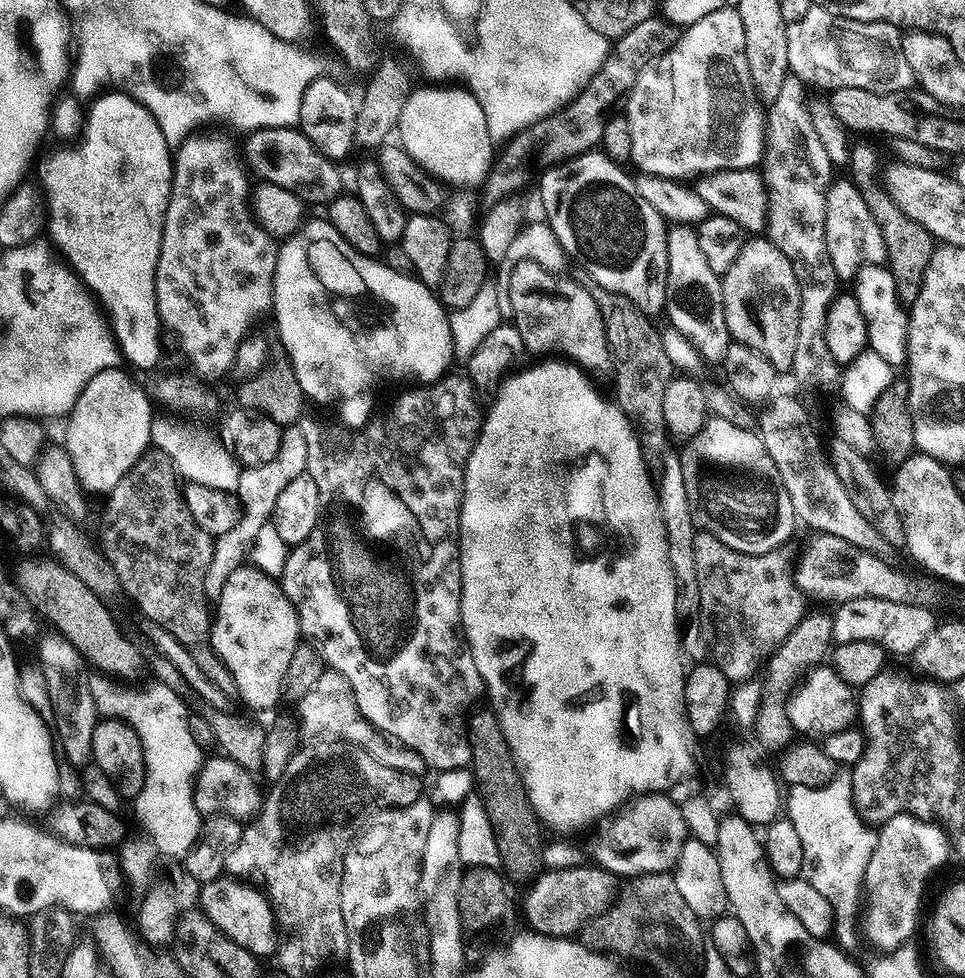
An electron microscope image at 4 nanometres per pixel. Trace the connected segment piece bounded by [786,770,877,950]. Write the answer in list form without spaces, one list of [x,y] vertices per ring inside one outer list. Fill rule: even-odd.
[[[840,770],[826,786],[789,787],[786,818],[794,822],[802,842],[803,879],[808,880],[832,907],[835,943],[845,950],[852,950],[856,944],[856,911],[862,908],[864,871],[870,862],[870,854],[874,854],[877,829],[858,814],[852,801],[851,775]]]

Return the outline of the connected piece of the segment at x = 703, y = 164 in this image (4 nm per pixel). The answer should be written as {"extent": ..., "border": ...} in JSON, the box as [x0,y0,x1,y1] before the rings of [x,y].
{"extent":[626,7,766,181],"border":[[[735,7],[714,10],[714,14],[706,14],[706,18],[698,18],[698,22],[689,25],[677,40],[675,47],[666,54],[662,54],[654,62],[638,74],[638,82],[632,87],[626,97],[626,115],[630,122],[630,150],[632,151],[631,163],[637,164],[640,172],[651,176],[661,176],[663,180],[691,181],[691,176],[703,178],[716,172],[726,170],[742,170],[743,168],[756,168],[764,159],[766,149],[766,108],[756,92],[754,78],[750,76],[750,65],[746,62],[746,30],[742,30],[742,18]]]}

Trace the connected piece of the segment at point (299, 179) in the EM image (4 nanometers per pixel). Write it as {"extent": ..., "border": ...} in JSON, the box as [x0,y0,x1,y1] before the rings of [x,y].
{"extent":[242,127,341,206],"border":[[[299,127],[264,128],[249,132],[245,144],[242,144],[246,155],[246,164],[253,173],[276,186],[285,187],[303,201],[305,205],[321,204],[327,206],[341,195],[340,172],[335,163],[322,155],[314,145],[305,138]]]}

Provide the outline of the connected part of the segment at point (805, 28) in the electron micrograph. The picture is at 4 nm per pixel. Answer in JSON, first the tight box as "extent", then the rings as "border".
{"extent":[786,6,914,92],"border":[[[813,6],[803,18],[798,18],[798,22],[789,24],[786,30],[788,70],[801,85],[817,84],[827,90],[857,88],[871,92],[906,92],[913,87],[914,81],[910,62],[906,62],[906,54],[902,54],[901,35],[901,29],[886,22],[851,20],[825,8]]]}

